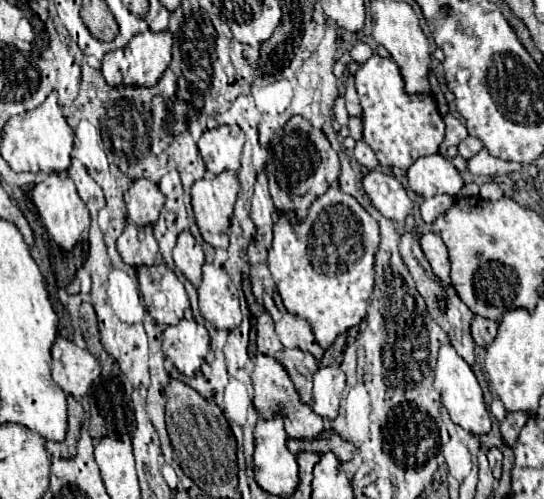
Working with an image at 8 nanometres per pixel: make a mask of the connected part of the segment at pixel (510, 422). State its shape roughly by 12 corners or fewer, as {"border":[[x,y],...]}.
{"border":[[508,413],[500,423],[502,443],[516,447],[528,413]]}

